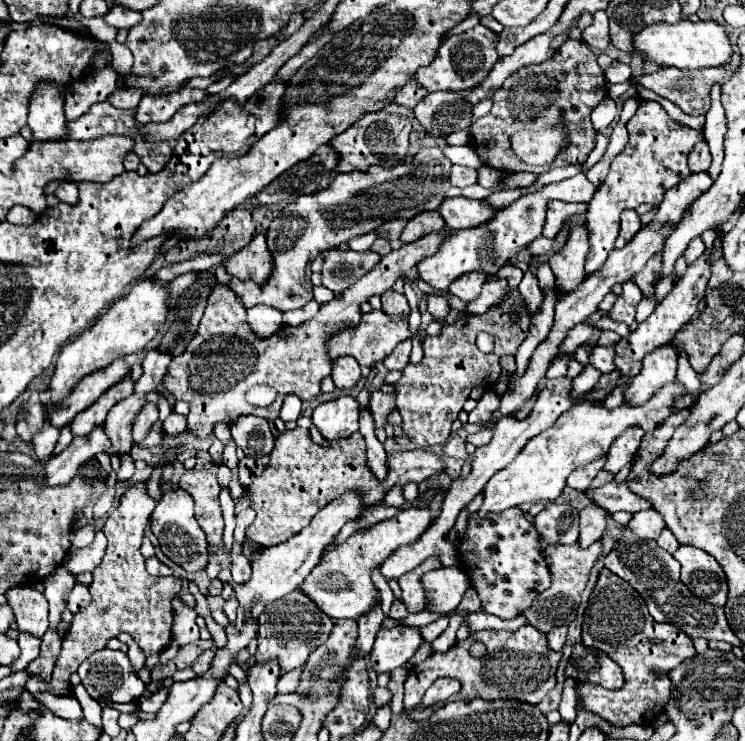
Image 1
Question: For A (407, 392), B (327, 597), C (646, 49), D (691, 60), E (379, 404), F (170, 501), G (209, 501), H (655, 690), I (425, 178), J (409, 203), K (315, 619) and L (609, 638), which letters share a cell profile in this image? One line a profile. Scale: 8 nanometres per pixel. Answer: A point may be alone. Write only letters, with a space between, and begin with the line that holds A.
A
B
C D
E
F
G
H L
I J
K

